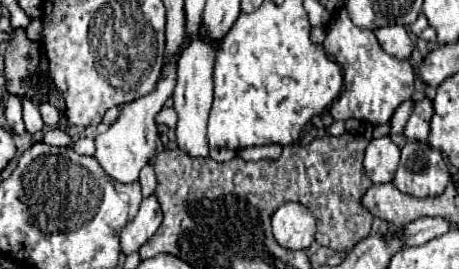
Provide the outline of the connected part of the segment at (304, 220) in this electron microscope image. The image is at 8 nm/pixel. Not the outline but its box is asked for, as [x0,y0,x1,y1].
[273,202,315,250]

